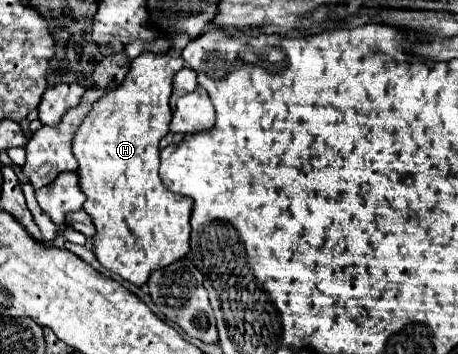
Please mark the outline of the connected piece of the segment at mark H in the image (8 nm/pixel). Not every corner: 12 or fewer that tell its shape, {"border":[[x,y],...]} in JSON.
{"border":[[159,27],[72,143],[93,251],[135,285],[189,251],[159,177],[191,35]]}

